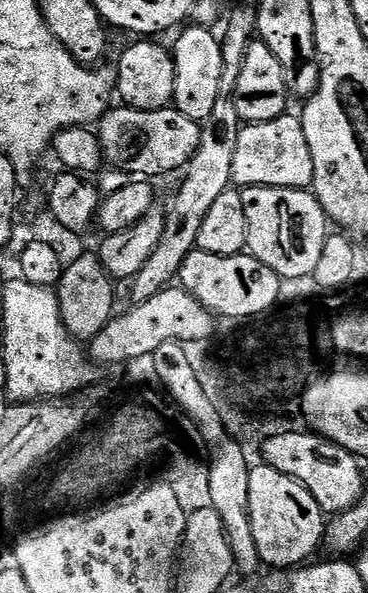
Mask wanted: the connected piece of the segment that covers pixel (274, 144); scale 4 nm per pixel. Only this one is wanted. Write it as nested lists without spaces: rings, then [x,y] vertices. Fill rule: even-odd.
[[[286,114],[271,122],[245,124],[236,143],[232,183],[238,189],[255,186],[312,189],[311,146],[307,146],[307,134],[303,134],[300,119]]]

